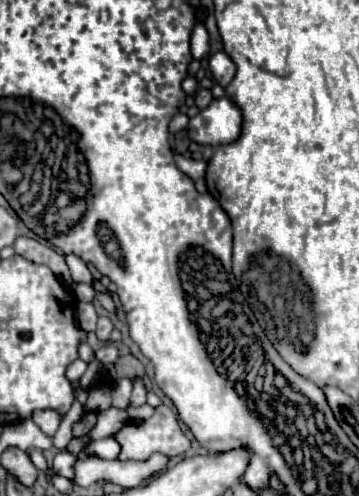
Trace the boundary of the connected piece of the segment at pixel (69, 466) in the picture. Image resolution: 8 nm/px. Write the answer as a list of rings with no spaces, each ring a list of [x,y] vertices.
[[[59,452],[53,460],[53,470],[65,478],[73,478],[73,462],[77,456],[73,456],[71,452]]]

